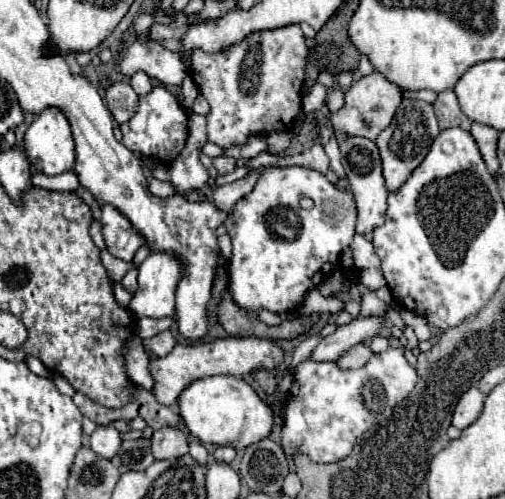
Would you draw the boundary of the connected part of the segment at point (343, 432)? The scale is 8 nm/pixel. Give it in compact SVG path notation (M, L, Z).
M388 348L386 352L374 354L368 364L354 370L344 370L336 362L306 360L298 364L284 406L280 444L286 456L294 458L300 452L318 464L346 458L356 440L388 418L392 408L412 392L416 380L416 370L406 362L402 348Z

